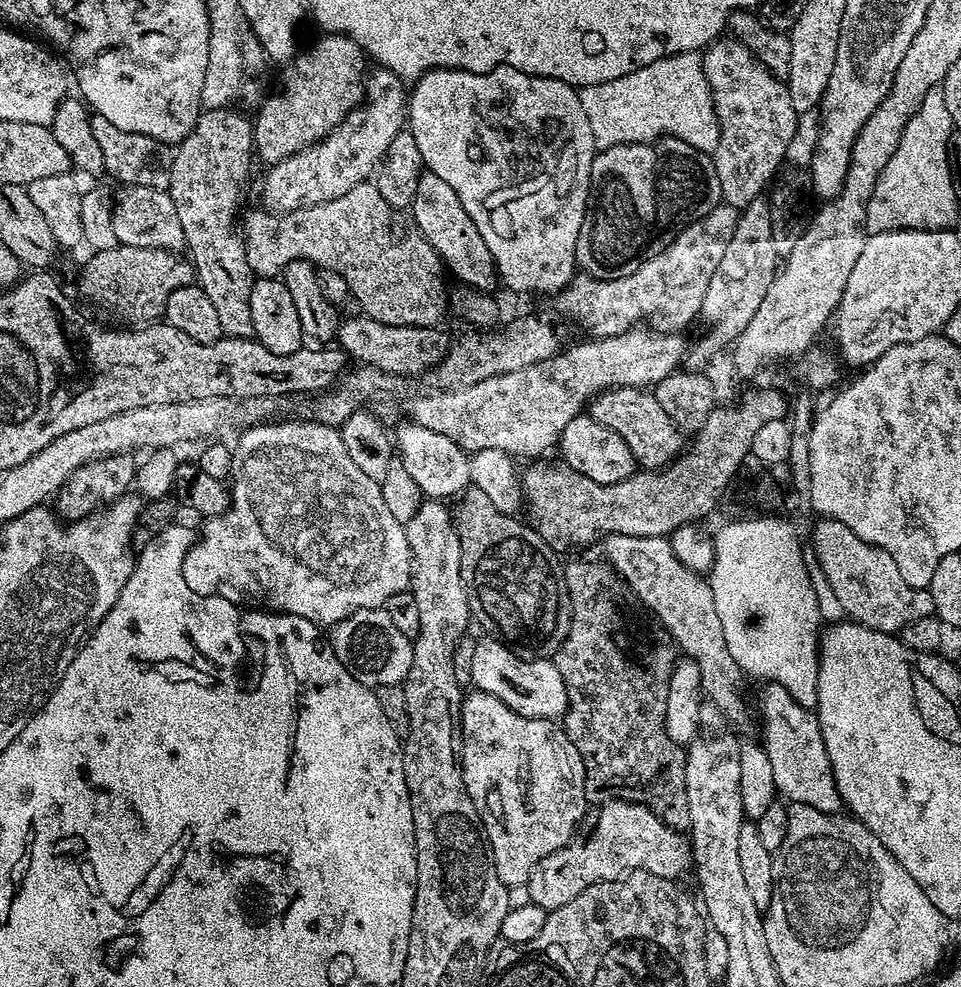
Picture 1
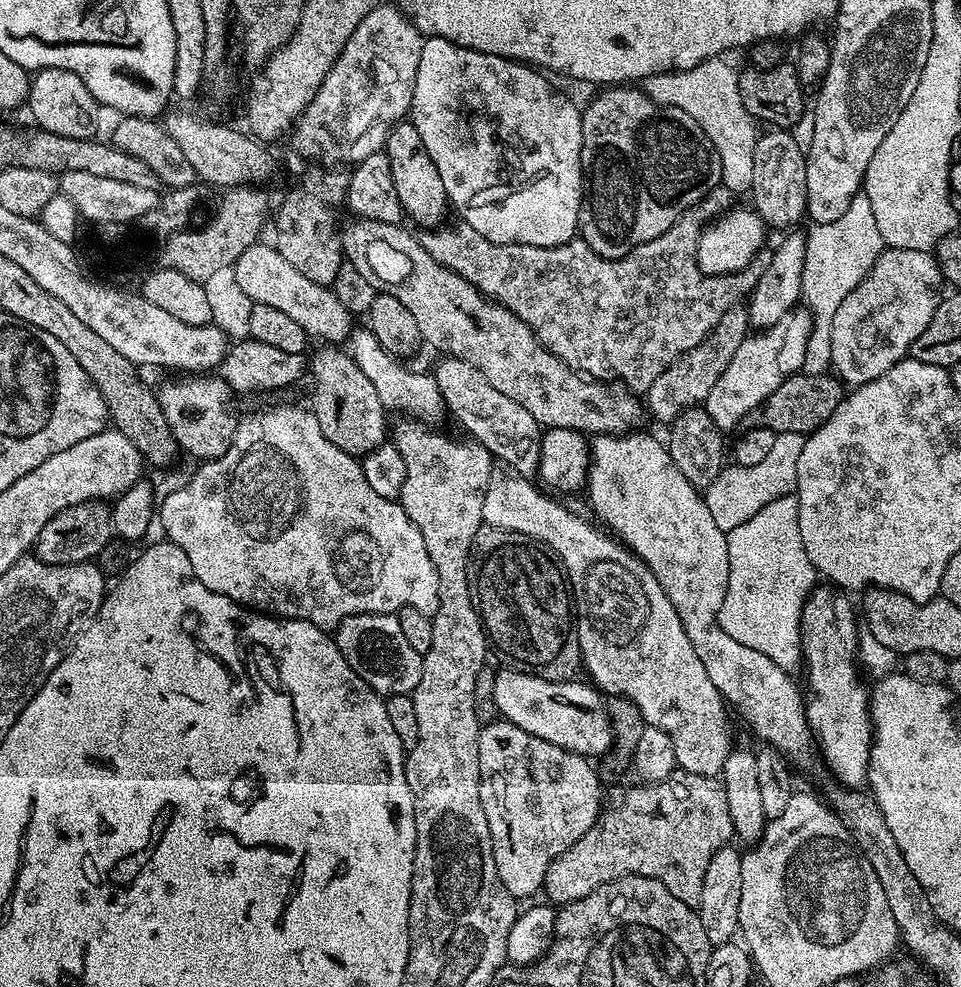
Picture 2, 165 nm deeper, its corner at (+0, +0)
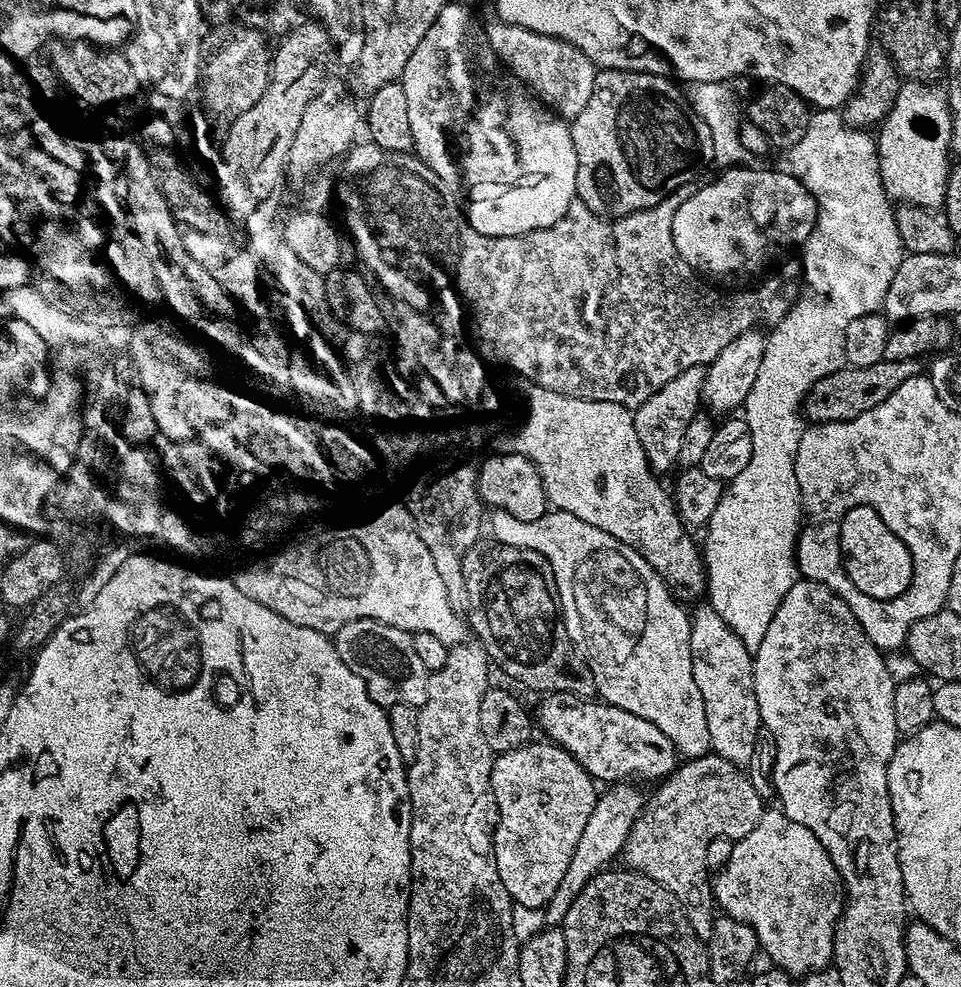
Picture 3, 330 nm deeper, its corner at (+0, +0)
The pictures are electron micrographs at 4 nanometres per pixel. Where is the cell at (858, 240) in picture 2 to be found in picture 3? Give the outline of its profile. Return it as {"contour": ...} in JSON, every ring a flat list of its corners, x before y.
{"contour":[[822,108,811,113,809,125,806,126,806,134,802,134,802,138,798,138,798,142,794,142,794,146,787,149,786,152,789,164,787,164,787,167,792,175,798,177,802,182,802,186,806,186,808,193,816,199,816,225,802,245,802,251,804,251,802,291,796,297,796,303,792,305,792,309,778,323,771,325,770,331,767,333,762,363,759,365,757,376,755,376,754,386,751,387,742,405,742,419,748,424,750,442,752,443,750,462,742,470,742,474,738,474,738,478,727,481,721,494,721,501,718,502,717,510,714,511,713,517,706,525,704,533,708,533,704,536,704,544,702,540,702,555,706,565,707,603,718,614,718,618,722,618,722,622,726,622,726,626,730,626,730,630,734,630,734,634,742,640,742,646,746,646,749,650,762,646,762,638,766,638,766,630,770,627,770,620,774,618,774,610,778,610,782,598,786,598,786,590,790,590,790,586,794,586,798,579,796,541,802,532,802,505,794,462,796,461,795,454,798,450,798,442,802,438,806,427,805,421,802,419,804,399,808,391,814,386,814,382,826,378,826,374,834,374,839,368,845,367,846,326,850,326,850,322,854,322,858,318,871,316,883,309,886,290,890,290,890,282,894,282,894,274,898,274,898,266,903,262,906,255,904,244,900,241,900,235,896,229,893,201,889,200,886,190,882,186,880,153,876,151,876,141,877,137,871,131,863,128,853,128,837,109]]}

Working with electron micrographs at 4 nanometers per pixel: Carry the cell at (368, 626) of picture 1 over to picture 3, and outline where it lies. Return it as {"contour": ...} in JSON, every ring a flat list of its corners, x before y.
{"contour":[[377,620,346,622,334,634,334,652,357,680,366,686,370,698,387,710,396,704,408,704,419,709,428,697,428,672,418,658,412,641,413,633,386,626]]}

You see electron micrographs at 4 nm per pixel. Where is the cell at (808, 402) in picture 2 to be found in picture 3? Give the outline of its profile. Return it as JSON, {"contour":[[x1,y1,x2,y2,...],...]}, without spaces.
{"contour":[[884,360,874,366,854,368,845,366,839,368,834,374,826,374,806,394,802,405,802,412,812,424,833,424,834,422,846,422,858,418,858,414,866,414,866,410,874,410,881,402,886,402,906,378,914,378,921,375,921,361,915,360]]}

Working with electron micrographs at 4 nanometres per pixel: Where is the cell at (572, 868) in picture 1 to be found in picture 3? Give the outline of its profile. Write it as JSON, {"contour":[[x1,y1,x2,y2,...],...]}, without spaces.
{"contour":[[715,754,685,759,671,774,659,781,653,796,647,797,644,810,634,822,630,834,624,843,622,860,633,872,642,872,654,878,666,890,670,890,676,899,684,905,690,926,694,934,705,942,712,939,714,922,718,915,716,896,712,893,710,867,706,860,706,848,716,838,738,841,763,818,766,801,754,790,747,771,741,765,730,762]]}

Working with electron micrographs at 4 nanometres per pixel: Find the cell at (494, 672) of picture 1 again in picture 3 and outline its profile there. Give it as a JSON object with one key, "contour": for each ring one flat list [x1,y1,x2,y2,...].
{"contour":[[557,692,545,695,544,700,540,704,540,722,538,718,538,728,545,732,547,739,553,744,557,744,560,748,564,748,572,755,577,762,591,774,592,779,597,782,624,782,629,778,636,778,632,776,641,776,644,780,653,780,653,782,659,782,664,777,671,774,676,767,678,767,678,753,674,742,670,742,670,738,666,738,666,734,662,734,662,730,658,730,658,726,654,726,654,722,646,722,646,718,638,718,638,714,630,714,626,710,616,708,612,704,605,704,603,702,597,702,592,698,585,698,583,696,575,696,574,694,558,694]]}

